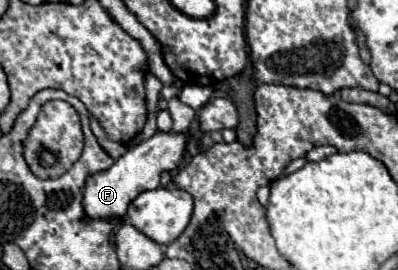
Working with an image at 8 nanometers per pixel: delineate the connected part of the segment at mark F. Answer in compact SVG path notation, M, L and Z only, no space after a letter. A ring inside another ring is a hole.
M158 131L154 137L134 145L128 149L114 165L102 173L94 173L86 179L84 185L84 219L122 219L128 205L148 189L160 187L160 171L172 171L180 165L182 155L186 147L186 135L184 133L162 133Z

